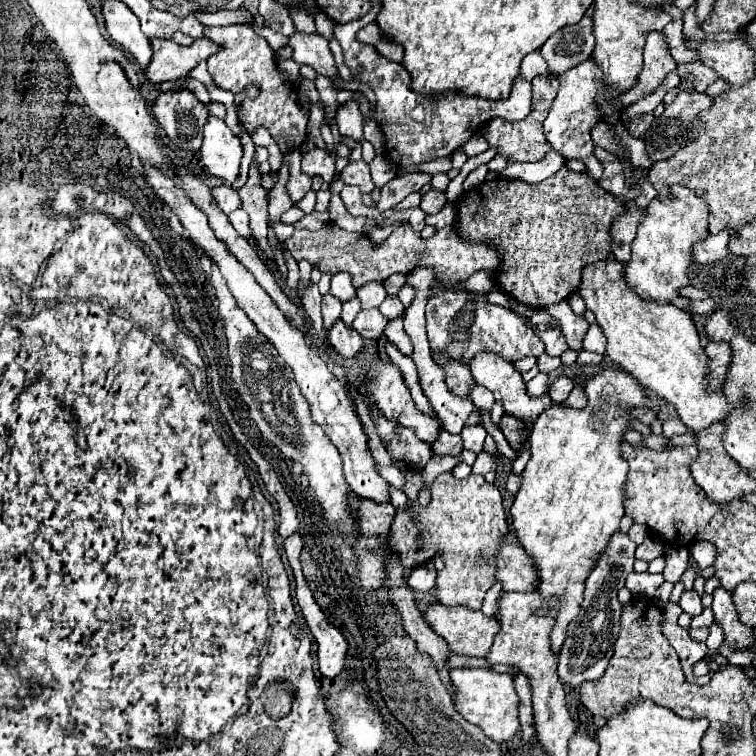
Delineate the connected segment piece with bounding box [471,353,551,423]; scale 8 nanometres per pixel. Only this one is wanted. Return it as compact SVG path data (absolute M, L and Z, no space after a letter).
M479 353L477 357L473 357L473 361L471 361L471 373L473 373L473 377L475 377L475 381L479 385L485 385L495 395L495 401L503 405L505 413L509 413L509 415L513 415L517 419L523 419L527 423L533 423L535 417L539 417L539 413L547 405L551 405L549 393L543 393L541 397L529 395L521 371L517 371L513 363L507 363L501 357L495 357L495 353Z

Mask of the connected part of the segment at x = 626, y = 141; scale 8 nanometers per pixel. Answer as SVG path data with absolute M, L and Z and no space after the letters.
M599 121L599 125L595 125L595 131L591 131L591 137L595 145L607 149L613 155L627 155L633 165L647 169L653 165L653 159L645 151L645 143L637 137L631 137L621 123L611 126L605 121Z

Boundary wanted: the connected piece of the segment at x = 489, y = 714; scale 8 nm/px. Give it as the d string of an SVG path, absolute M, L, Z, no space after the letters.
M451 669L451 681L457 687L457 697L455 697L455 709L473 725L481 727L485 731L487 737L491 737L493 741L511 741L517 731L519 731L519 697L515 691L515 681L511 673L497 673L493 669Z

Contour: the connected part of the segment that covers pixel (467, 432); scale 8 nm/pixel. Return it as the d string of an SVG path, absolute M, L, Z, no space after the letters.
M465 425L463 431L461 431L461 437L463 437L463 447L465 449L481 453L483 451L483 441L487 437L487 431L485 431L483 425Z

